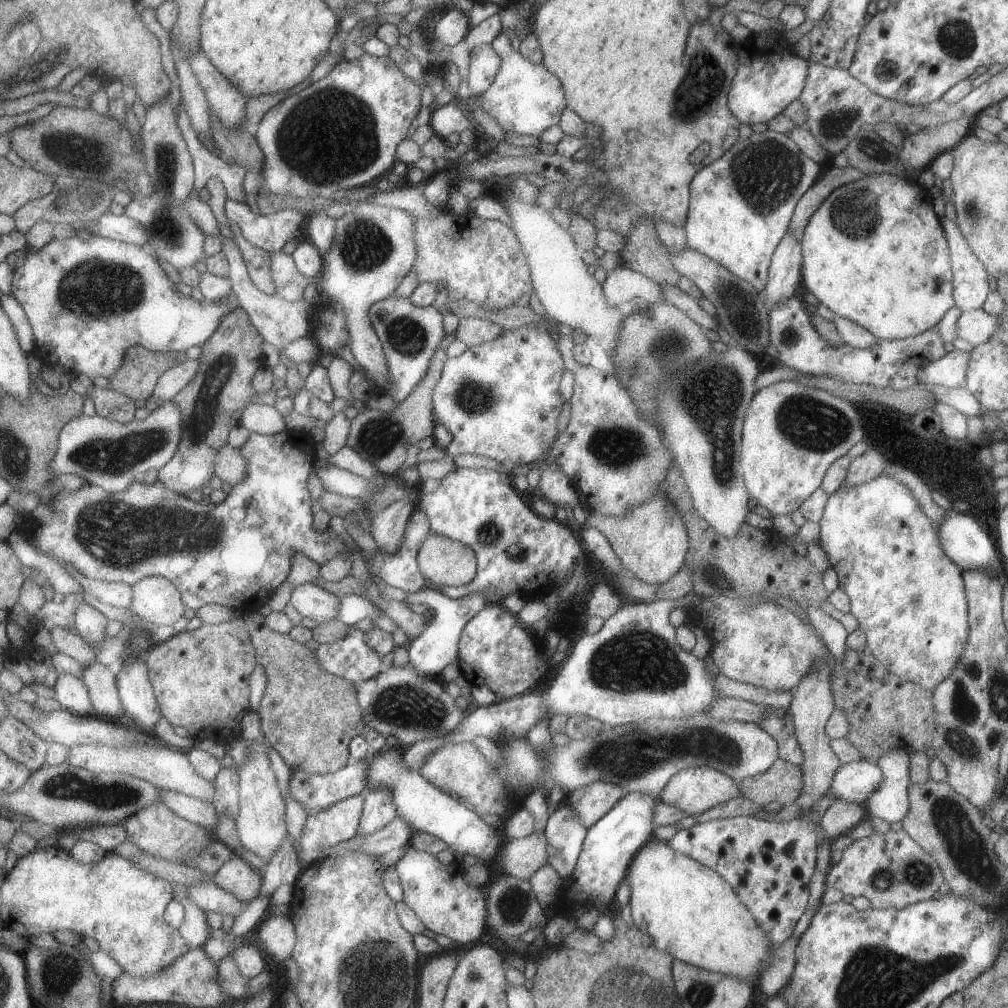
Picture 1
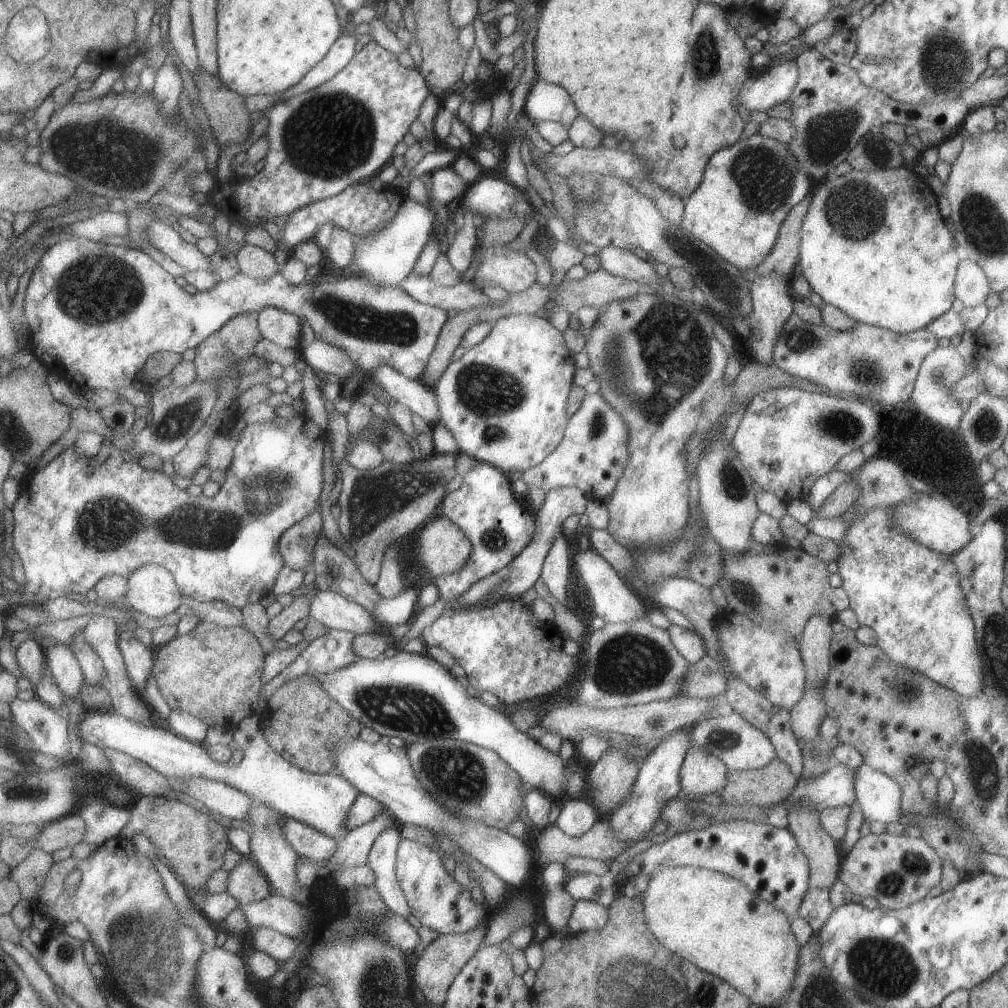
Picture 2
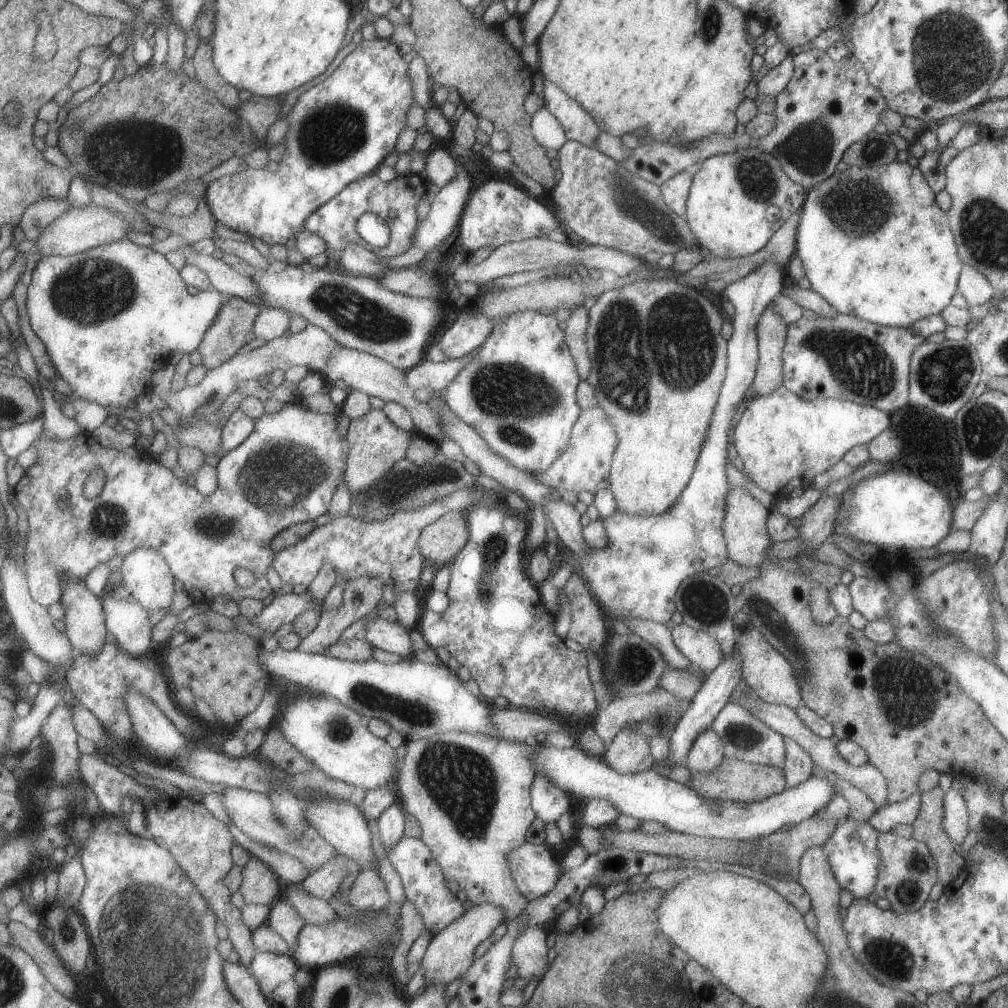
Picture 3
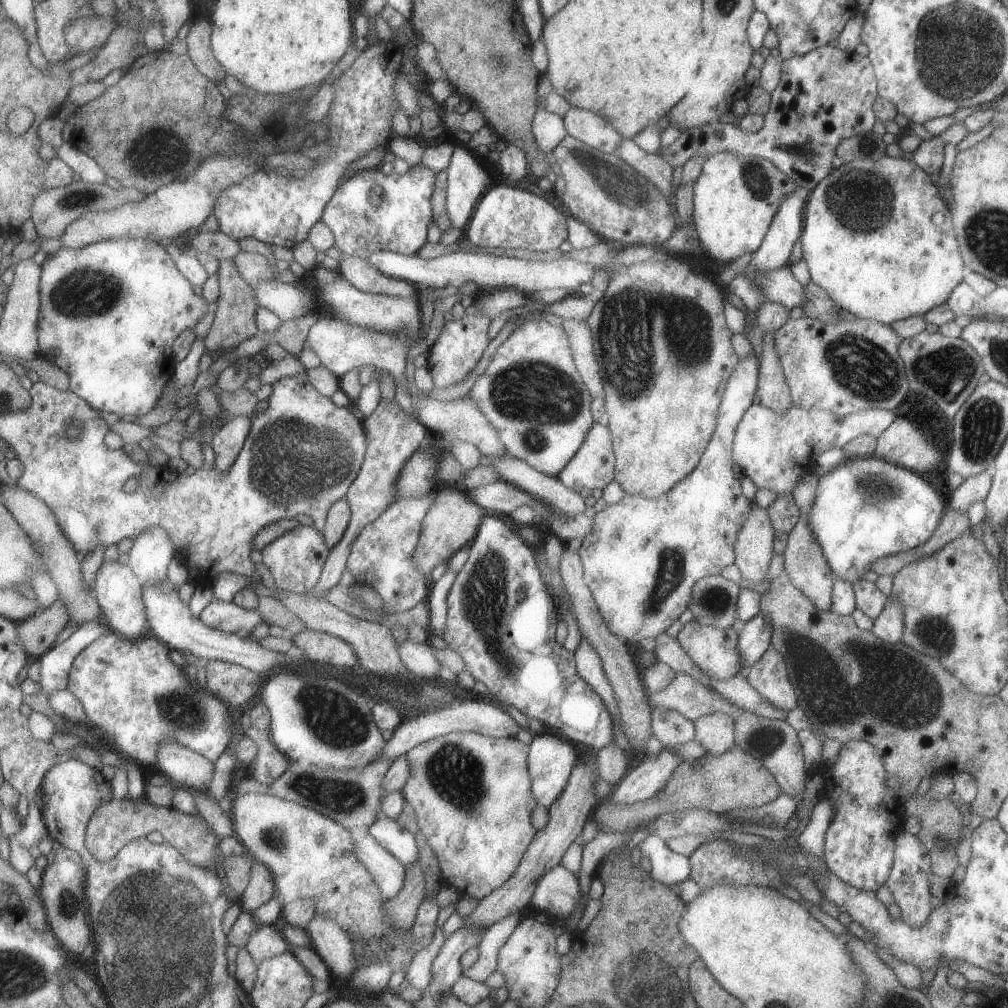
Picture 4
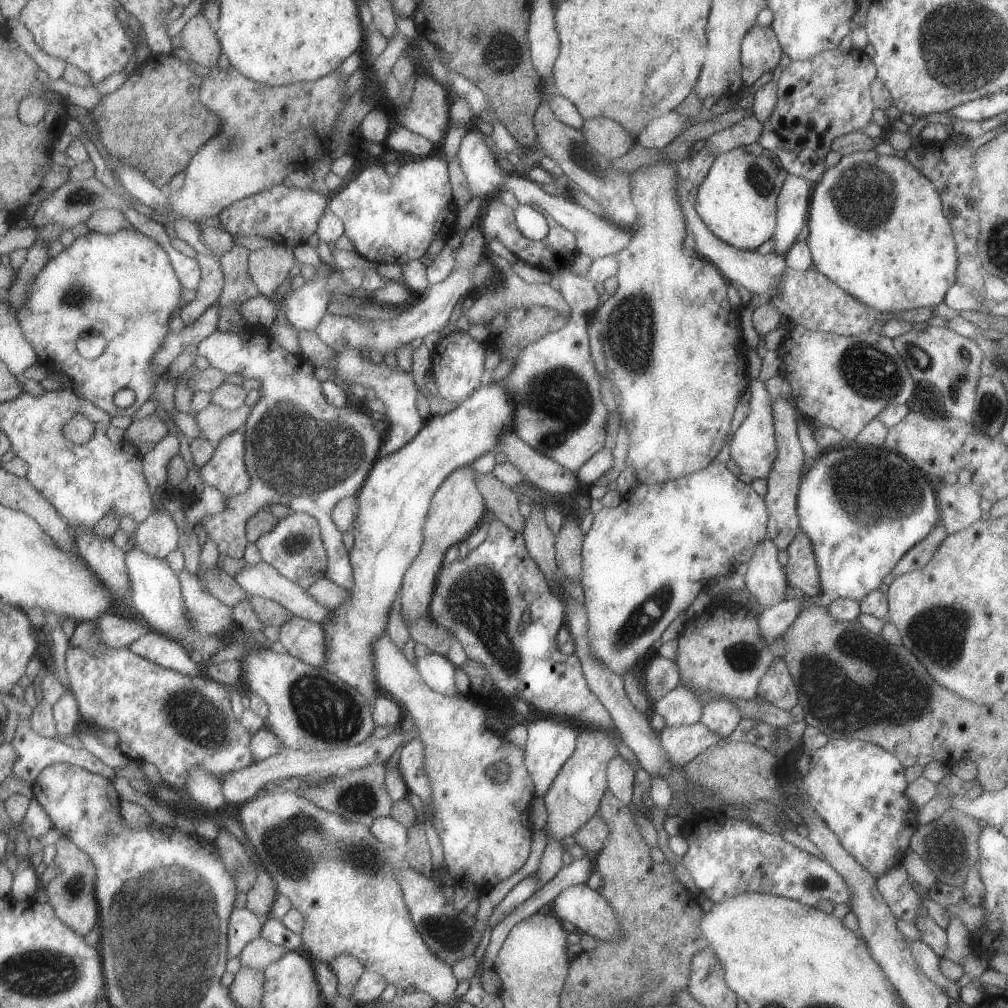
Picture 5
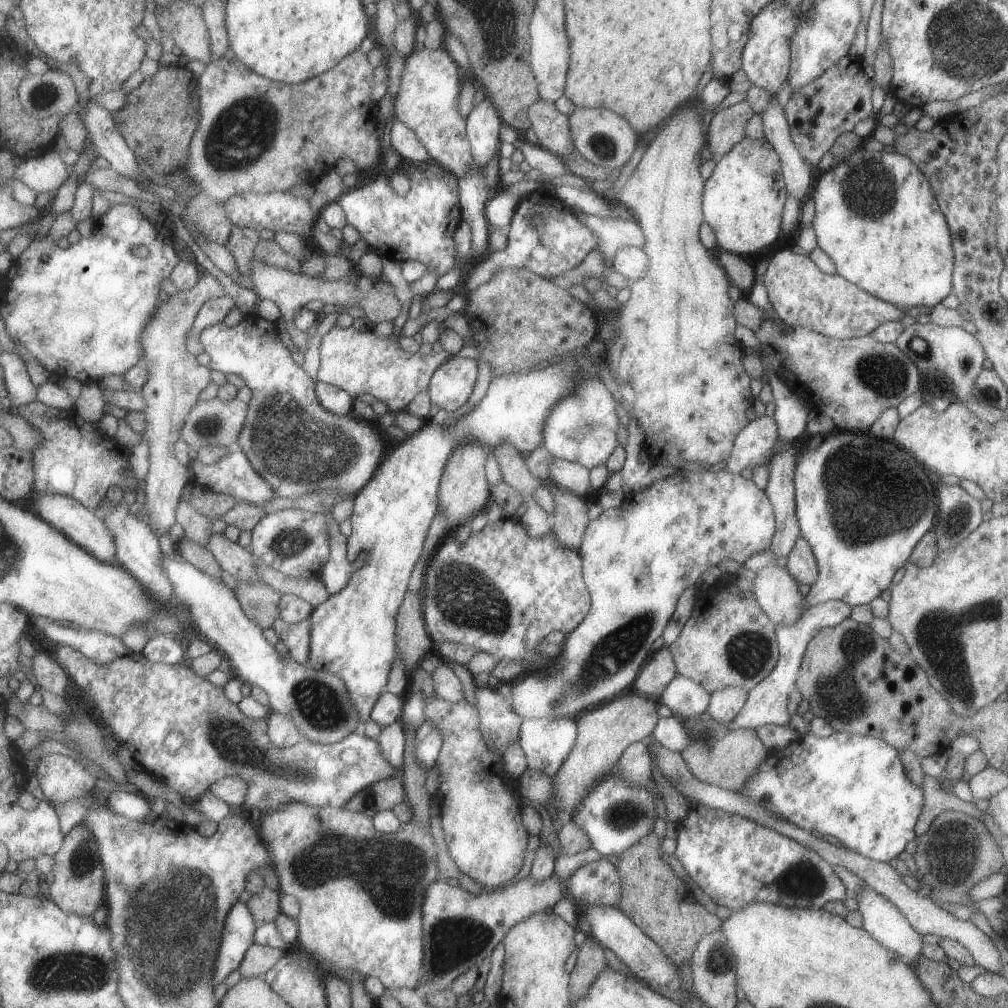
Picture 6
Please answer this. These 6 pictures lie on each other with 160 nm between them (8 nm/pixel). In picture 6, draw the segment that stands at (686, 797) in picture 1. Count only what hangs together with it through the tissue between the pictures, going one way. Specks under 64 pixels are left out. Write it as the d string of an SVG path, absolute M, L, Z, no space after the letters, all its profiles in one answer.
M725 687L709 695L707 712L715 721L727 724L743 706L748 691L741 687Z

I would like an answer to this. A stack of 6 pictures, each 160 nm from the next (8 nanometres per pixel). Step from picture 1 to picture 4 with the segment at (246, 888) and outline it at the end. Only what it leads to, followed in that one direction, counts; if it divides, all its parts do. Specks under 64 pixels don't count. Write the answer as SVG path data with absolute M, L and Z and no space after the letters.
M260 861L252 864L251 881L240 899L244 911L256 912L261 906L268 904L277 896L276 878L272 870Z

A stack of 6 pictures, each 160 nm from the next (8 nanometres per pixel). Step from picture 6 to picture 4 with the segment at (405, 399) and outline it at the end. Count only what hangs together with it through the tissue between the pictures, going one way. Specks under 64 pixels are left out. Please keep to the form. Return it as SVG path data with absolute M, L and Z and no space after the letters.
M383 400L377 410L371 416L365 418L364 426L368 432L368 448L367 454L365 454L365 463L346 497L352 509L351 524L347 532L345 532L344 538L341 538L341 542L333 550L330 550L328 563L325 564L320 582L309 593L309 596L315 596L319 600L325 600L327 594L337 584L341 583L343 574L345 574L347 569L347 560L349 559L349 554L351 554L351 546L353 546L353 542L357 542L361 530L367 524L375 522L389 506L393 505L393 502L396 500L395 480L399 476L399 470L409 460L409 456L421 446L428 434L425 426L421 422L417 422L415 417L407 416L403 412L403 408L399 408L395 401L387 402L387 400Z

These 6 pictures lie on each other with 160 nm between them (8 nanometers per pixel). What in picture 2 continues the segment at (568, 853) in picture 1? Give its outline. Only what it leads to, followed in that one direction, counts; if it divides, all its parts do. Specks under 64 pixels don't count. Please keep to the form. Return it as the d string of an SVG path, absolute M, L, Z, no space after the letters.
M571 799L560 807L554 824L567 836L578 837L586 833L600 817L598 808L591 801Z

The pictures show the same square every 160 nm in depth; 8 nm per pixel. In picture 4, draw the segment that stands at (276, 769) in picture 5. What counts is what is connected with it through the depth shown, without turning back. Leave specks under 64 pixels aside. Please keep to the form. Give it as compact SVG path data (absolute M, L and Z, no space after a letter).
M455 700L447 708L441 708L421 716L415 716L411 720L401 722L397 728L393 730L392 737L385 744L384 755L382 760L391 760L405 755L411 748L417 744L438 738L439 736L449 733L463 733L464 731L471 731L473 733L481 734L485 737L495 738L515 738L520 728L515 723L513 718L505 714L499 706L495 704L487 704L487 702L475 702L475 700L462 701Z

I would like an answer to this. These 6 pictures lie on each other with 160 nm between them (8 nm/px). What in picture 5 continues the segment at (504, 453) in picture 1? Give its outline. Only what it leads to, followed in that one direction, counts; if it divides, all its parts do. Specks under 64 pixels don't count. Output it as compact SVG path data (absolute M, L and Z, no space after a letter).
M569 265L546 272L556 279L558 292L570 306L570 316L562 328L523 346L502 381L511 394L517 394L513 398L513 433L561 468L575 472L604 446L608 411L599 396L599 380L590 358L587 336L587 316L594 314L599 306L599 294L593 283L573 274Z

